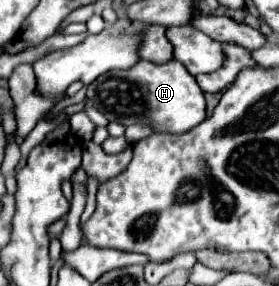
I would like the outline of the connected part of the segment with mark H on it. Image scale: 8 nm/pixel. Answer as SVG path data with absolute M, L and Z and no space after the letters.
M138 60L128 70L104 72L88 86L86 98L110 122L124 126L152 122L162 132L188 132L206 118L204 92L178 60L168 60L164 64Z

